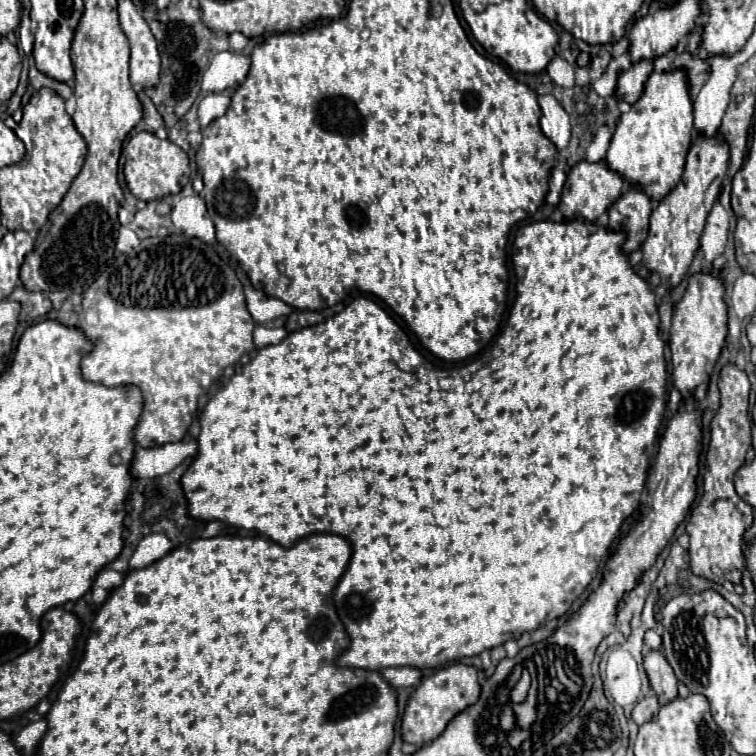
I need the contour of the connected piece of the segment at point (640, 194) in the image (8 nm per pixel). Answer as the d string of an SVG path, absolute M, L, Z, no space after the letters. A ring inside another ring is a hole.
M631 185L609 207L609 229L617 231L617 227L621 227L627 233L627 241L623 245L625 253L635 251L645 241L651 211L651 199L641 185Z

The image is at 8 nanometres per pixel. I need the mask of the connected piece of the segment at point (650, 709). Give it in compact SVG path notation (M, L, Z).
M645 697L635 705L631 717L637 725L643 725L645 721L653 721L653 717L657 717L657 709L659 709L657 697Z

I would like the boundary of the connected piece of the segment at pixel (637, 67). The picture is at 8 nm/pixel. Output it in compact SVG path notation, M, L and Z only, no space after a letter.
M639 61L639 63L633 63L631 69L623 71L619 77L617 77L617 89L615 89L615 99L617 101L625 101L625 103L635 103L641 93L643 93L643 85L649 77L649 73L653 71L653 65L651 61Z

